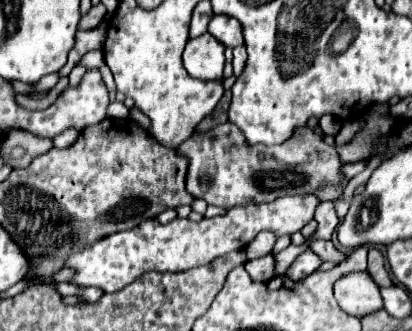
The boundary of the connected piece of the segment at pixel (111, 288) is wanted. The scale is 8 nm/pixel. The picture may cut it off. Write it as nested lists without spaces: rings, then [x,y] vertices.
[[[312,194],[284,196],[270,204],[246,204],[232,208],[226,216],[202,218],[200,222],[176,218],[164,226],[158,220],[144,220],[132,230],[104,236],[102,240],[88,244],[78,252],[70,252],[64,260],[64,268],[74,270],[70,280],[74,286],[96,286],[102,292],[116,292],[146,272],[184,272],[210,264],[214,258],[246,248],[260,230],[272,230],[276,236],[294,234],[314,218],[318,204],[320,200]]]

